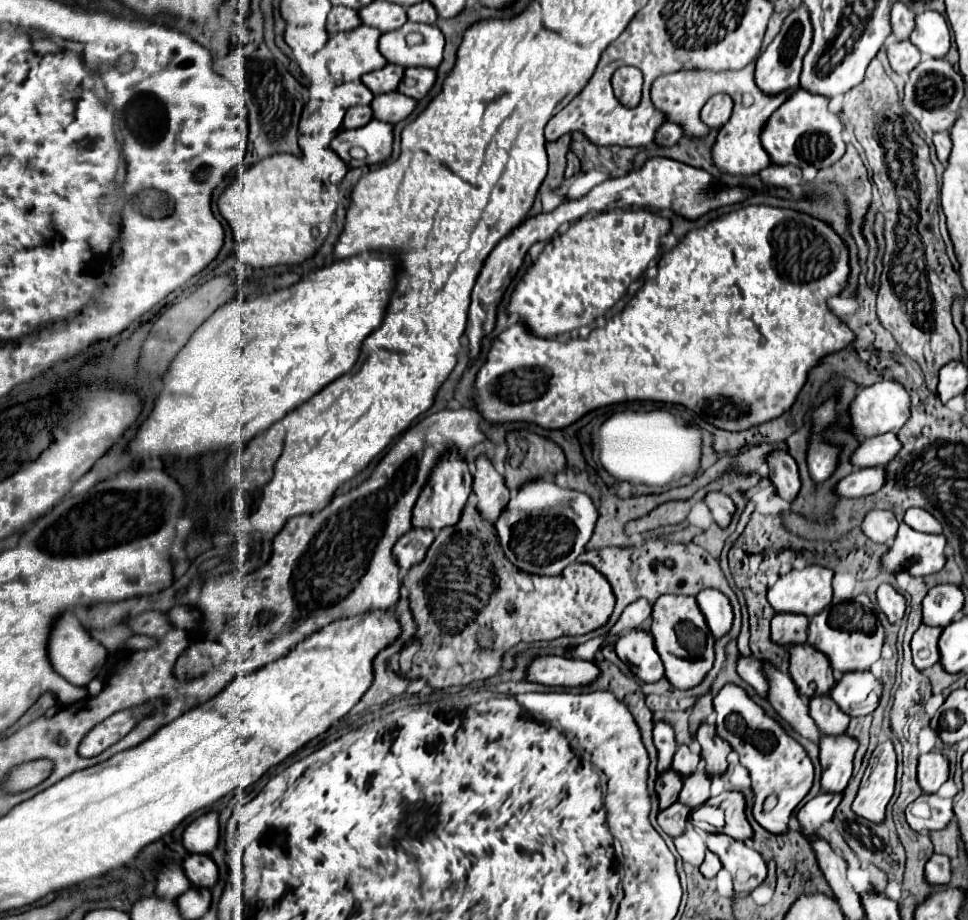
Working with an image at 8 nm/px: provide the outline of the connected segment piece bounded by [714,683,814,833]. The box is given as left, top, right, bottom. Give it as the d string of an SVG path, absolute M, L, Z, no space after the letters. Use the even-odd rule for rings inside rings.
M728 683L720 689L720 693L714 697L714 709L716 709L716 729L722 739L726 739L734 751L740 755L740 765L744 765L752 779L752 791L754 791L754 819L770 833L784 833L788 829L788 821L796 805L808 795L812 781L814 781L814 765L804 751L804 747L794 741L772 717L768 717L760 705L756 705L748 693ZM768 795L778 797L778 805L772 811L762 811L762 803Z

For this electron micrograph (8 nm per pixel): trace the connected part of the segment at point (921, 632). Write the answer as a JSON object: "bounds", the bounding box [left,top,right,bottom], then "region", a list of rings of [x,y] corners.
{"bounds":[912,625,942,671],"region":[[[920,625],[920,629],[914,633],[912,655],[914,655],[914,665],[920,671],[940,661],[940,651],[938,651],[940,633],[942,633],[942,627],[930,627],[930,625]]]}

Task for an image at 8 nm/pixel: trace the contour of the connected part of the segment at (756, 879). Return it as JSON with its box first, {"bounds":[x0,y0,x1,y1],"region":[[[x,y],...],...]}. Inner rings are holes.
{"bounds":[708,835,766,895],"region":[[[708,835],[708,849],[720,857],[724,869],[732,875],[736,895],[750,895],[766,879],[766,863],[762,855],[754,849],[748,849],[742,841],[736,841],[726,835]]]}

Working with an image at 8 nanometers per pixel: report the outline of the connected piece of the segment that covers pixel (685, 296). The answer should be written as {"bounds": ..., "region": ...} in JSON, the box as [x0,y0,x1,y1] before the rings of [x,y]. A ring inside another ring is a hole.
{"bounds":[474,205,854,431],"region":[[[746,205],[730,213],[724,213],[718,219],[712,219],[708,225],[700,229],[692,229],[682,239],[682,243],[678,243],[674,249],[664,253],[662,261],[658,263],[656,279],[646,279],[642,289],[628,301],[628,305],[622,311],[622,323],[610,323],[606,329],[592,331],[588,339],[572,339],[566,343],[560,343],[556,339],[536,337],[520,321],[508,327],[500,337],[492,341],[492,351],[488,353],[486,363],[476,375],[474,387],[476,387],[478,411],[490,423],[526,421],[526,423],[536,423],[544,429],[562,429],[578,421],[588,411],[594,411],[604,405],[624,403],[624,401],[652,400],[680,403],[690,411],[700,413],[698,417],[710,421],[714,427],[724,431],[746,431],[746,429],[752,429],[754,425],[772,421],[774,417],[780,417],[794,405],[812,367],[816,367],[826,355],[846,349],[854,341],[854,333],[828,308],[828,299],[840,295],[840,291],[848,283],[848,275],[850,275],[848,261],[850,261],[850,253],[844,239],[830,227],[830,223],[816,219],[812,215],[806,215],[794,209],[776,209],[766,205]],[[678,385],[682,385],[682,393],[676,389]]]}

